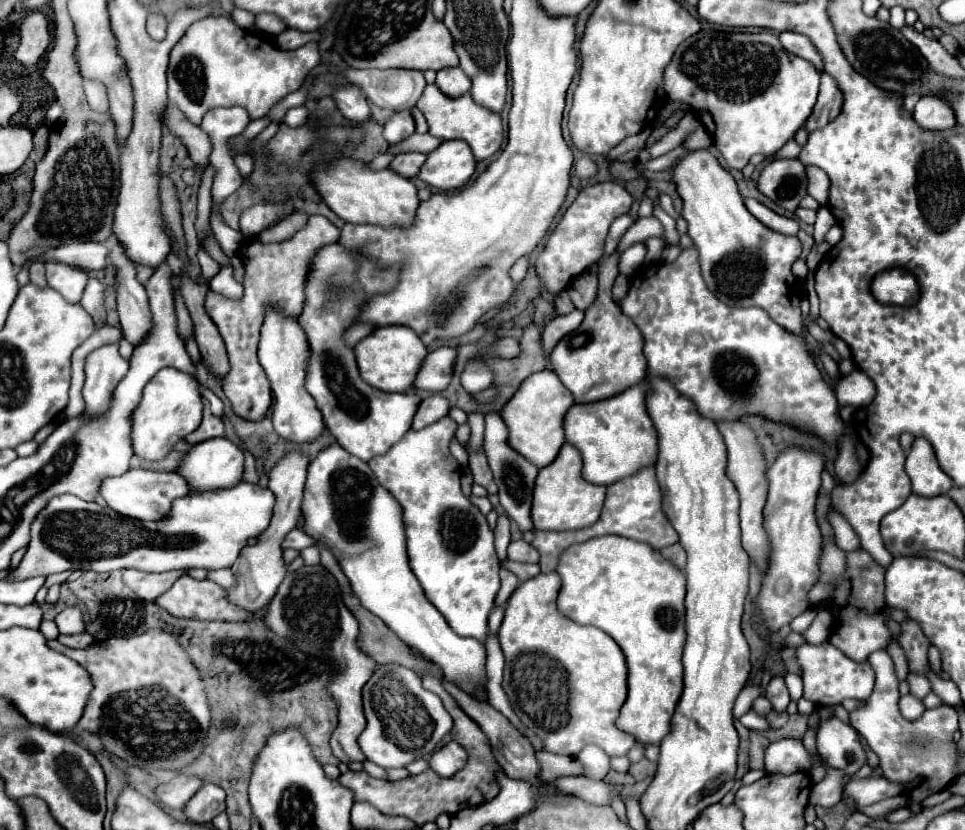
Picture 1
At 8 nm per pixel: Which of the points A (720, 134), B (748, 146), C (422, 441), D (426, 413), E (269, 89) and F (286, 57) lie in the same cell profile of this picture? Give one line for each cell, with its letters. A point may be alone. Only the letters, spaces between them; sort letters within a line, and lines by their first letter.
A B
C
D
E F

